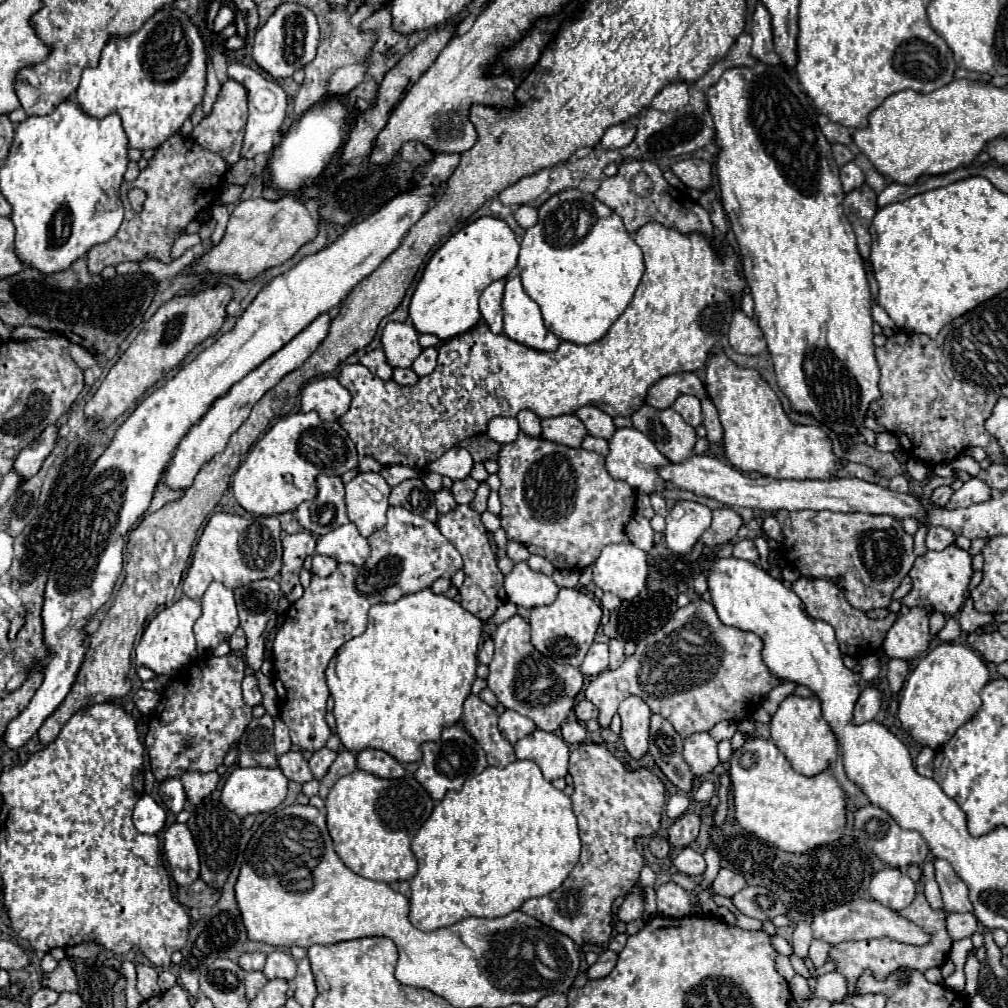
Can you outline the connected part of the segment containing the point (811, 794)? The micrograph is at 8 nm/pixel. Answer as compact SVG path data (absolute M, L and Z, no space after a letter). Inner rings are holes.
M769 739L747 741L731 755L731 785L735 819L739 825L781 851L807 853L819 845L829 845L845 831L847 795L831 769L813 777L797 773L787 757Z

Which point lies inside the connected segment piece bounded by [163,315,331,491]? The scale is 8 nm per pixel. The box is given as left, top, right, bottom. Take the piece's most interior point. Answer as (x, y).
(209, 437)

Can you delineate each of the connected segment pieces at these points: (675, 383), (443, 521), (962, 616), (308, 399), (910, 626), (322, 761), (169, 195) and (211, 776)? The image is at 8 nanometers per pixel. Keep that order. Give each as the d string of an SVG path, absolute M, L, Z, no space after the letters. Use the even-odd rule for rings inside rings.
M673 373L661 377L647 393L647 403L655 409L667 409L679 395L695 395L697 399L705 399L707 391L695 373Z
M457 505L453 511L439 517L437 527L455 545L455 549L463 557L465 583L459 589L461 605L481 621L489 619L495 613L495 609L501 603L505 603L507 597L505 597L505 589L501 589L503 587L503 573L497 567L497 555L491 549L487 529L483 527L483 523L479 519L479 513L475 509L471 509L469 505Z
M967 597L967 603L965 603L965 607L961 609L961 613L959 613L959 625L961 625L961 631L963 631L965 635L969 635L969 633L975 633L977 629L983 629L983 627L991 625L991 623L993 623L993 615L975 611L971 599Z
M321 377L301 391L301 409L317 411L323 421L337 421L351 405L351 393L335 379Z
M921 607L909 609L907 615L895 619L891 629L885 633L881 645L889 659L915 659L929 647L929 613Z
M321 747L321 749L313 751L313 755L309 759L309 767L311 767L315 779L321 779L327 773L327 769L335 761L335 757L337 757L337 753L335 751L329 751L327 747Z
M179 133L169 137L155 157L149 161L147 169L139 173L139 177L131 183L121 183L121 201L125 209L125 219L107 243L95 245L87 253L87 263L91 273L101 273L107 265L119 265L123 261L141 261L143 257L159 259L163 263L171 263L171 245L173 241L183 235L185 225L197 217L197 213L209 207L215 201L215 195L221 193L221 181L227 171L225 161L197 145L193 139L181 139ZM139 187L147 193L143 203L143 211L133 211L127 203L127 191Z
M187 771L181 777L181 783L185 787L187 793L187 801L191 805L201 803L201 799L205 799L219 783L219 775L217 773L199 773L199 771Z

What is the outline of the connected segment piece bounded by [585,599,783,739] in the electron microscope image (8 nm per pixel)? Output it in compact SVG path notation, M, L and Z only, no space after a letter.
M695 599L687 607L677 609L673 619L667 621L657 633L649 635L637 645L637 651L625 659L625 663L617 669L607 669L591 679L585 689L585 699L597 705L599 709L599 725L609 727L611 717L617 713L619 703L629 695L639 695L653 713L665 717L681 739L691 737L699 731L709 731L719 721L743 721L751 717L753 711L763 703L767 693L781 685L783 679L775 677L763 661L763 641L755 633L741 631L737 627L729 627L719 623L719 617L709 601Z

